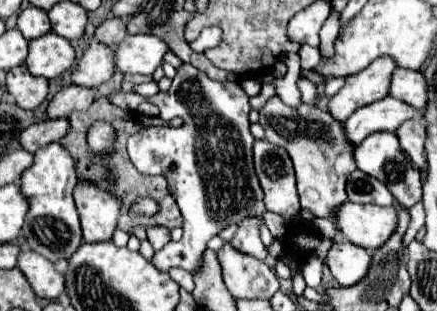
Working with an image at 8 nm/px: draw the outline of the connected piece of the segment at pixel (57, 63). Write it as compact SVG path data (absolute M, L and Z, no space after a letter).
M45 33L39 39L29 41L29 55L27 55L27 69L35 77L53 79L59 77L65 69L69 69L75 61L75 51L65 37L57 33Z

